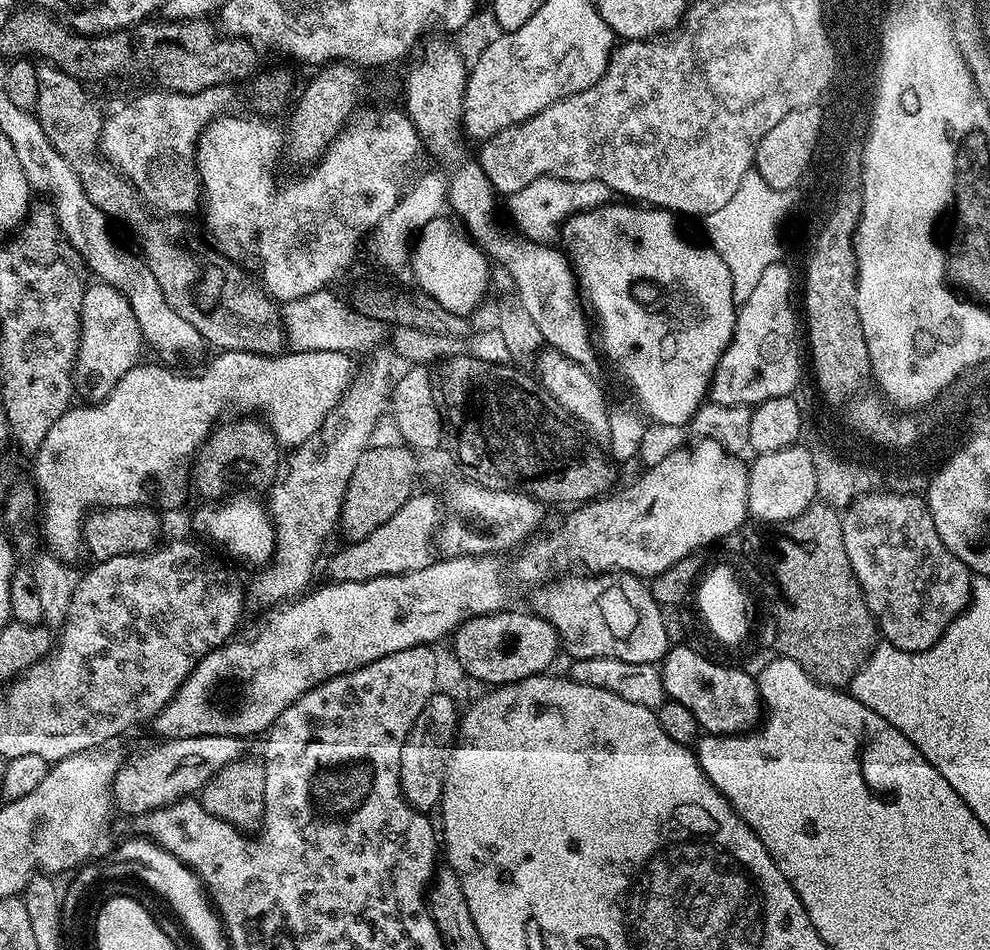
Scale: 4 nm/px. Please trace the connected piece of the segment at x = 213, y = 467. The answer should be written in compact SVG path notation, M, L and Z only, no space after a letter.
M260 418L236 419L240 420L225 419L217 423L194 457L190 476L196 479L196 488L205 501L216 502L227 497L233 491L232 484L249 484L252 488L267 490L278 475L278 445L268 425Z

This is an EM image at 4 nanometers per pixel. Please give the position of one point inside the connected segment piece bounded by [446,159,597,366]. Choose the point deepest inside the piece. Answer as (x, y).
(546, 284)

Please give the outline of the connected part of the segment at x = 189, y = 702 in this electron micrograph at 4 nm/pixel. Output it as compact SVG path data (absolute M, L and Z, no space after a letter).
M492 556L436 558L422 570L403 572L400 576L327 582L321 588L313 587L307 594L273 607L253 636L245 640L233 638L222 647L207 652L193 666L192 673L184 679L172 701L154 718L156 732L160 735L157 737L170 740L179 736L249 738L255 732L267 733L286 706L330 678L344 676L395 652L435 645L435 640L455 633L470 616L505 611L509 607L508 582L504 578L504 566L498 560L501 559Z

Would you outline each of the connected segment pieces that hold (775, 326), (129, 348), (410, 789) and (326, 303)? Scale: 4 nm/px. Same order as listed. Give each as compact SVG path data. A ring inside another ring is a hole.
M781 262L766 266L750 298L739 305L736 325L732 331L732 343L726 346L712 375L712 383L708 386L711 403L722 406L755 406L770 398L791 396L797 391L795 388L800 384L800 344L796 341L796 316L792 313L792 272L786 264Z
M92 282L84 289L80 307L80 344L76 348L76 362L72 365L74 392L84 402L99 402L118 386L126 374L141 359L140 327L130 310L130 302L117 288L103 282Z
M435 692L427 700L422 711L414 720L399 759L400 790L405 803L422 813L429 813L439 805L441 790L444 788L444 770L450 755L452 737L458 726L458 708L451 698Z
M320 289L314 294L287 301L280 310L287 347L295 352L347 352L363 354L375 351L382 340L384 325L359 314L351 305L340 300L331 289Z

